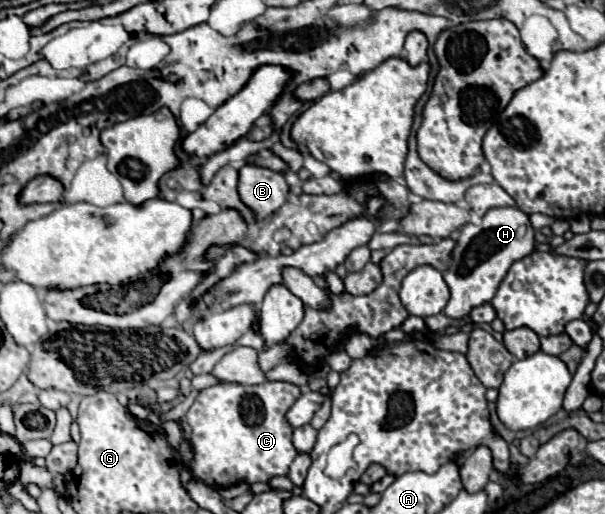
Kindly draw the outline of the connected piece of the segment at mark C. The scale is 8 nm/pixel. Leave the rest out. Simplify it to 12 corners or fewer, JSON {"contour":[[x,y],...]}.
{"contour":[[292,383],[200,391],[194,475],[222,489],[286,475]]}

